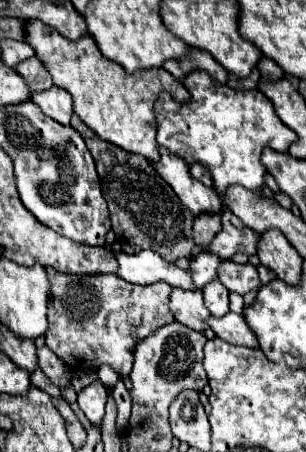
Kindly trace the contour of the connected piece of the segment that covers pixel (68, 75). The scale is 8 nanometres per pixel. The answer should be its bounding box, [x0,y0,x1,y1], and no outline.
[25,20,191,162]

